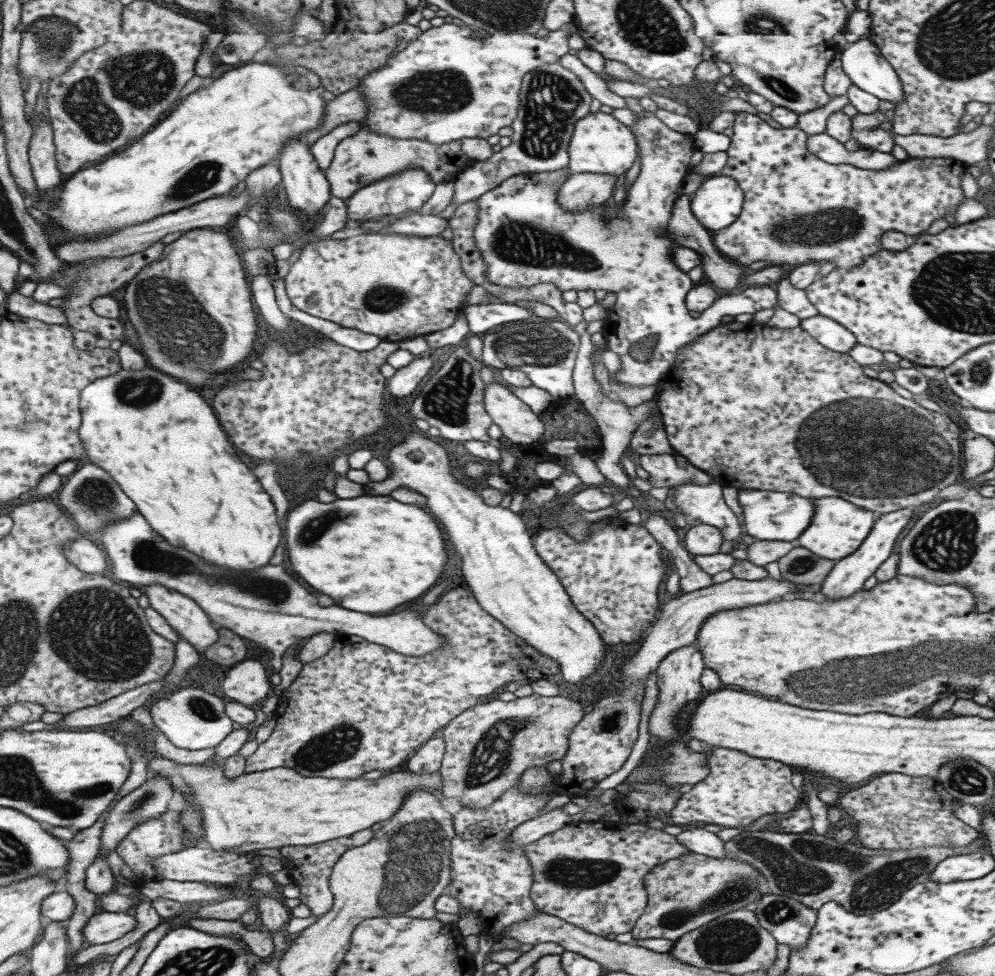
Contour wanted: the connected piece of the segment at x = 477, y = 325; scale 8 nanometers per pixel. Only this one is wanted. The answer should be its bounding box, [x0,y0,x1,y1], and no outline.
[466,302,532,335]

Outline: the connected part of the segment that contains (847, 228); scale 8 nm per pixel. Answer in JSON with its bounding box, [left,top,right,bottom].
[711,114,965,269]

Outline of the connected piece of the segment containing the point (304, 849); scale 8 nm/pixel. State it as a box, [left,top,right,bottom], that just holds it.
[278,827,373,917]

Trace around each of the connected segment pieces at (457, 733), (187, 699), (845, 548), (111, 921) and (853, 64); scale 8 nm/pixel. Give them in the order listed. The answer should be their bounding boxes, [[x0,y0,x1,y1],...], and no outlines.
[[438,693,583,808],[148,685,233,750],[795,496,876,560],[83,912,137,946],[839,38,904,103]]

